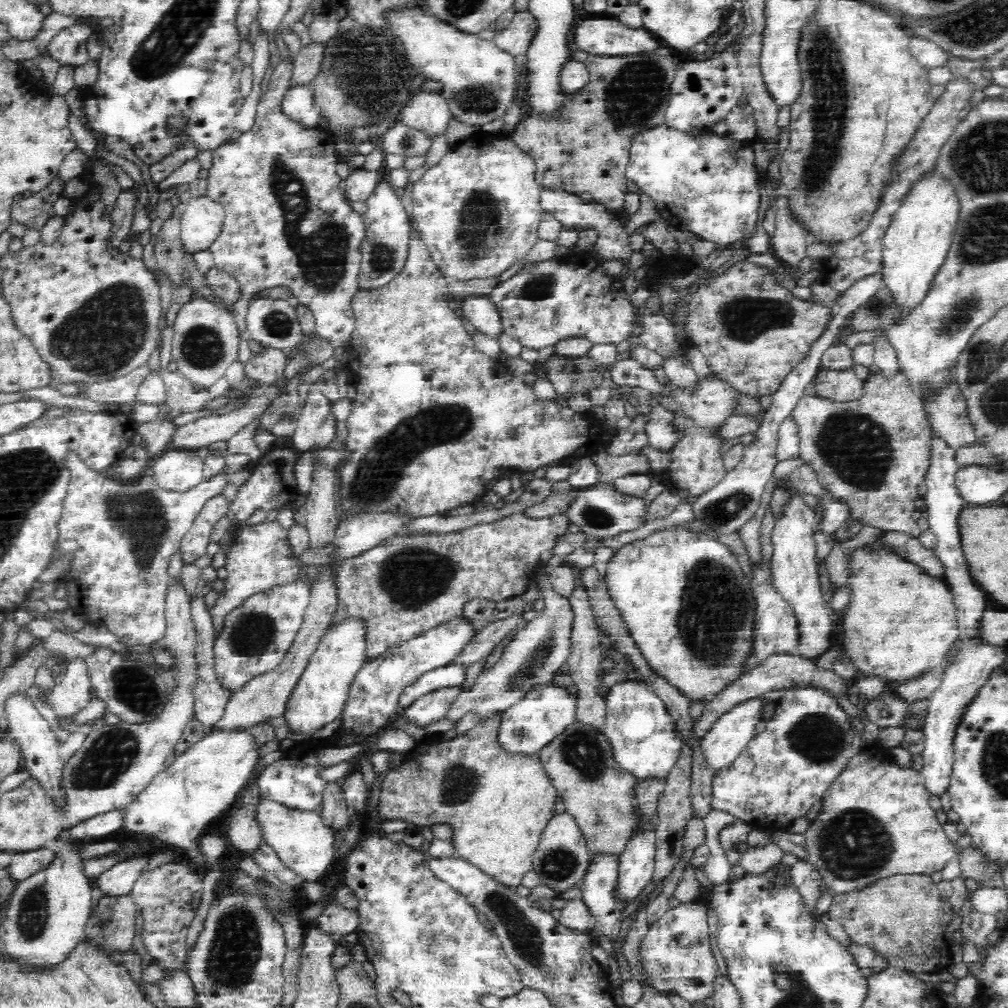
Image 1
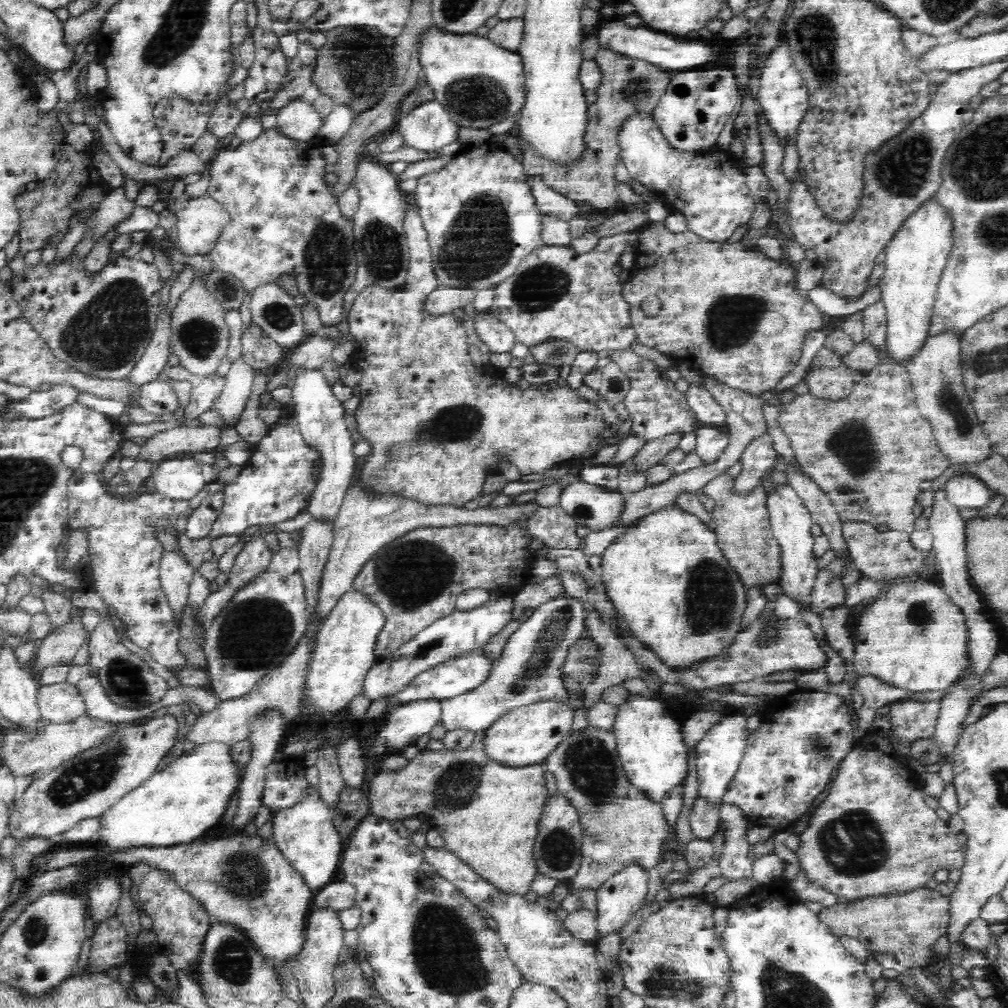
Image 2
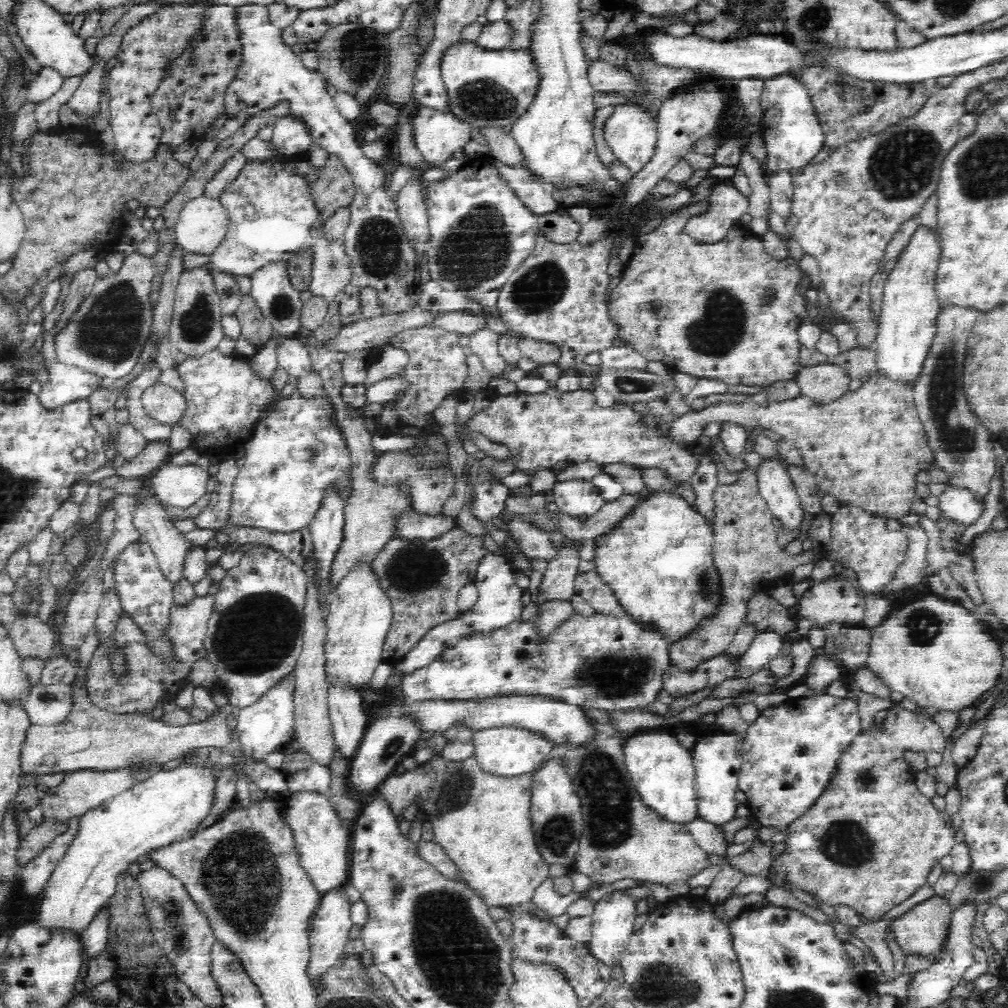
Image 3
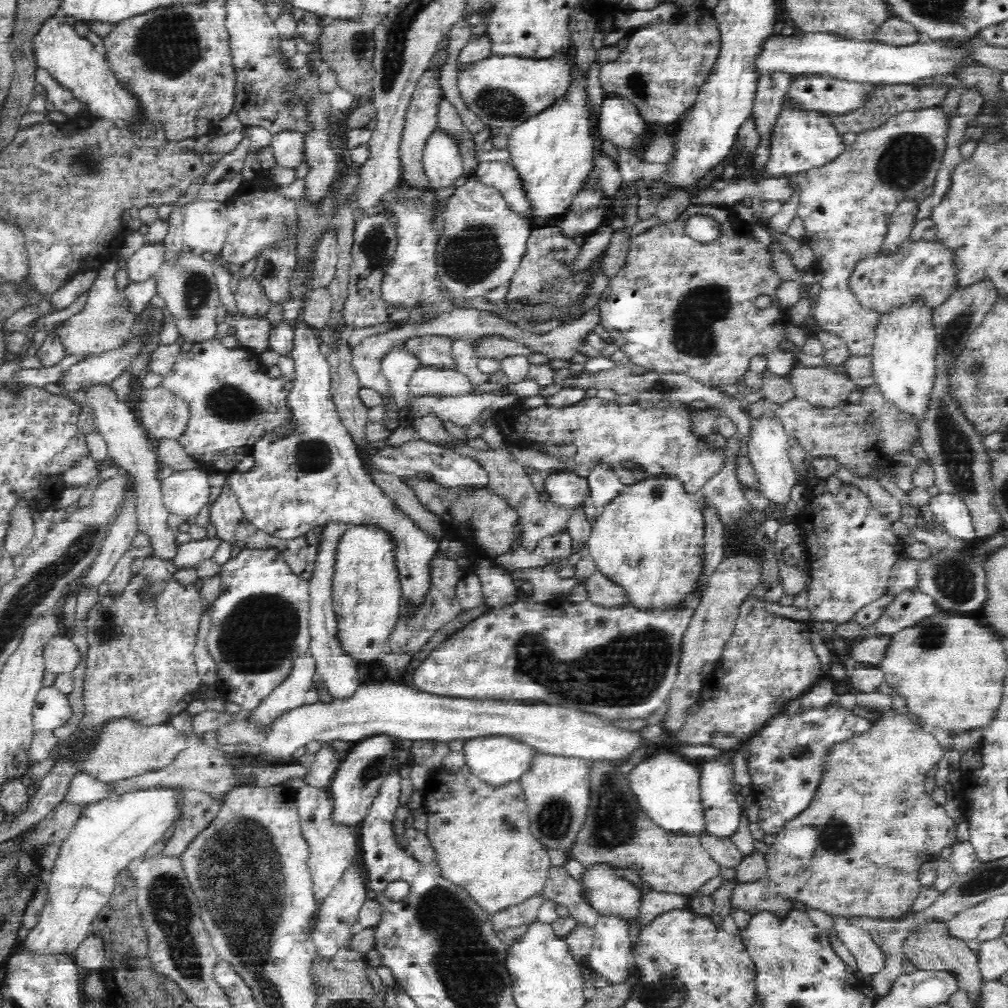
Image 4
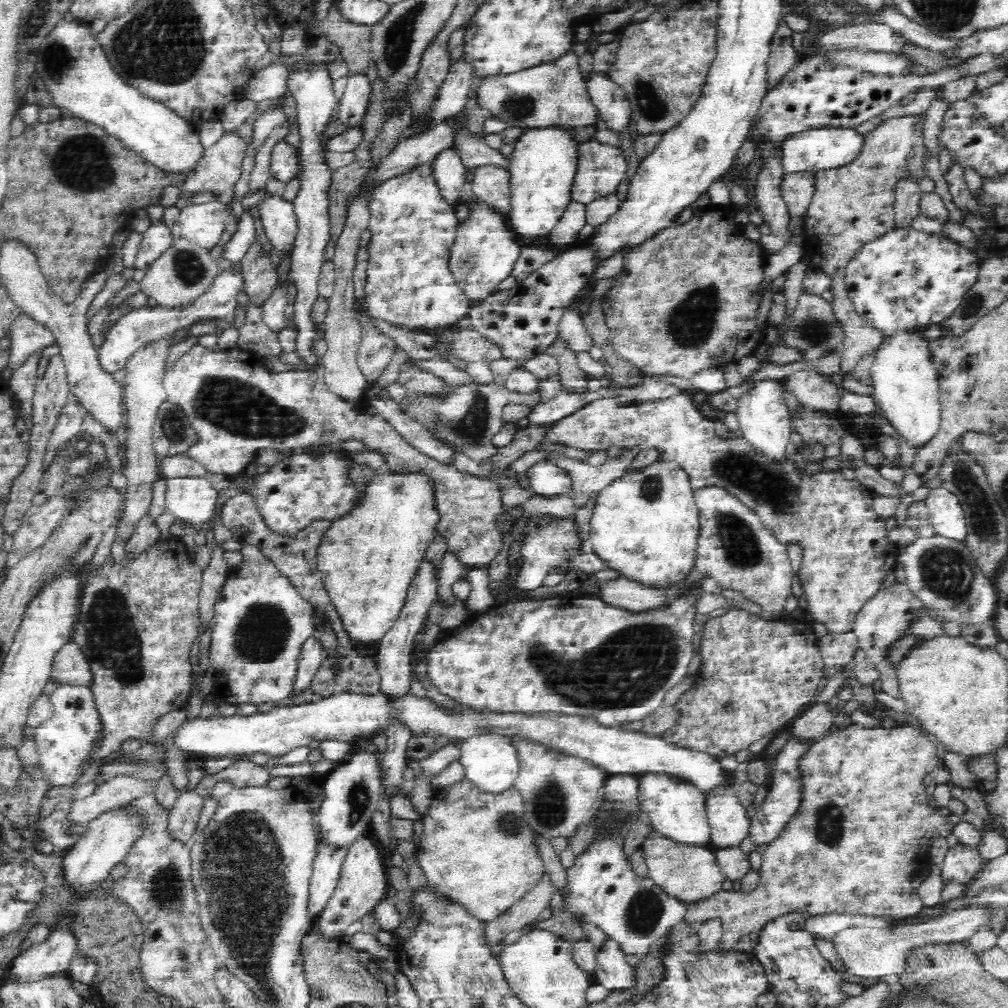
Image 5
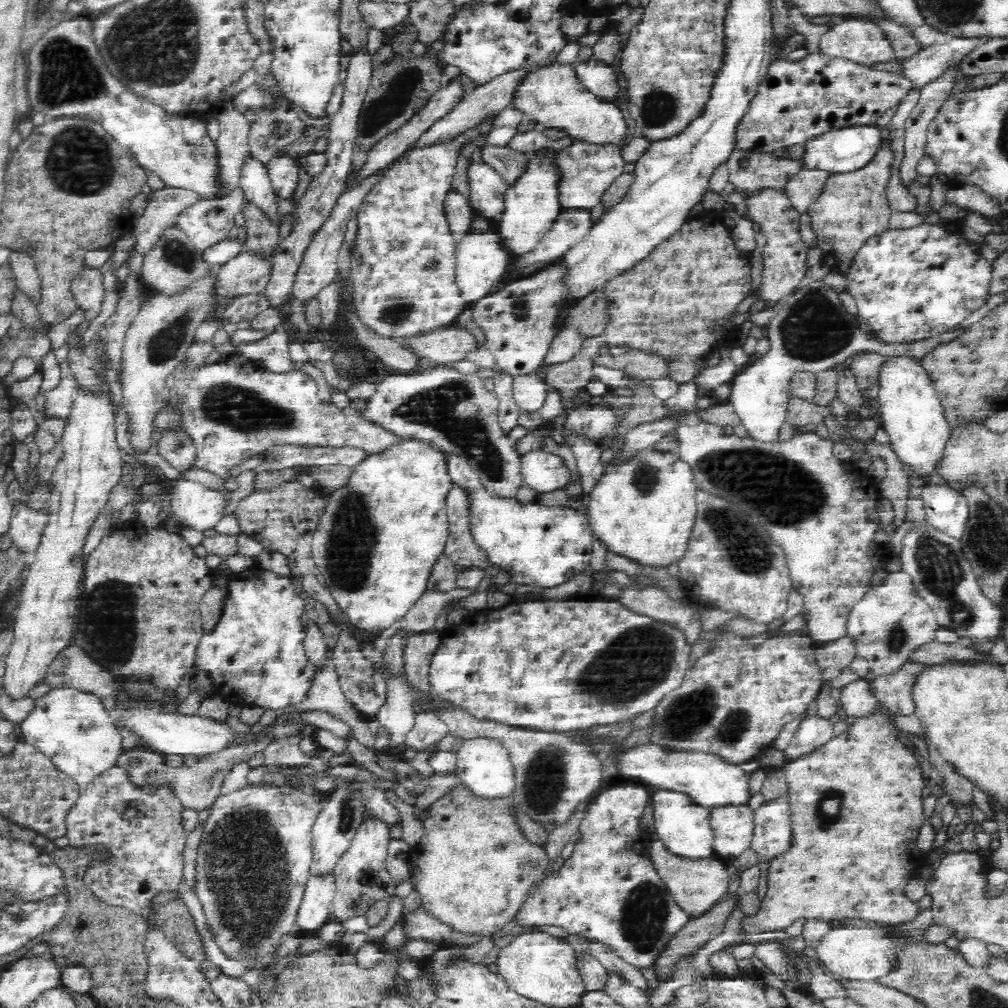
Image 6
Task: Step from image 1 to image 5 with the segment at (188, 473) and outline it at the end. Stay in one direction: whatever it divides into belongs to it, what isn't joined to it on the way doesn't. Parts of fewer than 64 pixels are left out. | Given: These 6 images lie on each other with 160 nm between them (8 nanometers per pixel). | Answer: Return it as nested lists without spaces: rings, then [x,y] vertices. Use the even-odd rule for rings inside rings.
[[[204,477],[167,480],[165,508],[177,520],[192,523],[198,528],[213,520],[216,502],[218,491]]]

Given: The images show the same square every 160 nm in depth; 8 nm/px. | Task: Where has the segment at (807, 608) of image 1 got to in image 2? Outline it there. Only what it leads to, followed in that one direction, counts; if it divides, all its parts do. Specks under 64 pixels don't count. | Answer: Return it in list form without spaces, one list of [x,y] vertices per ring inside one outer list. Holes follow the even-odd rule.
[[[774,484],[772,492],[767,493],[767,511],[773,538],[780,544],[782,550],[782,576],[780,586],[786,596],[802,603],[808,601],[812,586],[816,582],[819,572],[818,563],[812,557],[814,538],[811,533],[813,526],[809,510],[804,506],[803,500],[788,484]]]

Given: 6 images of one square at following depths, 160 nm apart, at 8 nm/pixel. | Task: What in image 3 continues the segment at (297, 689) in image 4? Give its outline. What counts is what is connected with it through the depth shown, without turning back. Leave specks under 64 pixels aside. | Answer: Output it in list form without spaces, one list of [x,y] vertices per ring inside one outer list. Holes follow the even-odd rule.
[[[293,671],[280,679],[254,704],[242,708],[236,714],[235,737],[240,740],[245,755],[260,760],[276,749],[288,747],[294,734],[294,690],[296,690],[296,673]]]

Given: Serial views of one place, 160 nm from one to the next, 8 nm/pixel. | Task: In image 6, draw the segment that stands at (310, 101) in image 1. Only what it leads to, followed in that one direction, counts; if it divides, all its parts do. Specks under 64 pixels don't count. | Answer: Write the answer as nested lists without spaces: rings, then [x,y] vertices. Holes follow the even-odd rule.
[[[277,152],[274,158],[269,160],[267,167],[274,196],[279,200],[293,198],[300,182],[300,168],[296,160]]]

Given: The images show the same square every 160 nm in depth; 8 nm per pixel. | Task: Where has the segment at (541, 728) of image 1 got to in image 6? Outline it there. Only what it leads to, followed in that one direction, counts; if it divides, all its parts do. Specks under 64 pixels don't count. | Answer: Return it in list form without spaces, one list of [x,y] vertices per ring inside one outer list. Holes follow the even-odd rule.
[[[491,738],[463,740],[456,756],[455,775],[474,796],[484,798],[484,801],[506,799],[506,796],[512,796],[515,788],[515,770],[509,759],[509,752],[497,740]]]

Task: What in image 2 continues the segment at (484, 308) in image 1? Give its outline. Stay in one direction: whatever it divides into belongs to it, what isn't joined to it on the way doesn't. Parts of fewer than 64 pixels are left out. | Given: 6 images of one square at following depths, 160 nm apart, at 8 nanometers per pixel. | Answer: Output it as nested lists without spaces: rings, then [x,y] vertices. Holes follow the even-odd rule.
[[[474,312],[473,315],[476,333],[482,342],[487,344],[489,350],[492,350],[494,354],[510,354],[514,344],[516,344],[514,333],[492,314],[480,316],[477,312]]]

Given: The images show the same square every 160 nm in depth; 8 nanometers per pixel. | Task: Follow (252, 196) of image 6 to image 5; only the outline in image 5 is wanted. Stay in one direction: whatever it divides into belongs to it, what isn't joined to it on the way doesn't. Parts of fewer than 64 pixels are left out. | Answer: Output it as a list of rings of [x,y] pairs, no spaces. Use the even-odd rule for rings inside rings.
[[[269,195],[257,205],[261,222],[272,248],[268,255],[274,265],[278,266],[286,252],[292,250],[297,233],[297,216],[293,203],[282,199],[282,196]]]

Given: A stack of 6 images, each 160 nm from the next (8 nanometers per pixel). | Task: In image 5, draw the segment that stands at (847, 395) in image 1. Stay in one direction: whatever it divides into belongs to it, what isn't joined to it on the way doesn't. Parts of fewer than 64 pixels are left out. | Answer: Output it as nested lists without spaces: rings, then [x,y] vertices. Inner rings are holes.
[[[796,371],[786,377],[783,383],[802,406],[814,411],[838,409],[839,398],[846,392],[843,387],[834,386],[831,381],[814,371]]]

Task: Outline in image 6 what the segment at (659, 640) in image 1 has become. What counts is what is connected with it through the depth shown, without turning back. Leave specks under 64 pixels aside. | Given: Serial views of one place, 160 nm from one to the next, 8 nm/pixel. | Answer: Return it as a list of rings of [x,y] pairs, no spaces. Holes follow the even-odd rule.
[[[654,446],[640,450],[619,463],[601,466],[594,489],[589,492],[586,516],[594,539],[600,540],[609,552],[626,556],[643,566],[662,566],[665,569],[680,558],[688,548],[688,540],[694,527],[697,513],[694,473],[679,453],[660,451]]]

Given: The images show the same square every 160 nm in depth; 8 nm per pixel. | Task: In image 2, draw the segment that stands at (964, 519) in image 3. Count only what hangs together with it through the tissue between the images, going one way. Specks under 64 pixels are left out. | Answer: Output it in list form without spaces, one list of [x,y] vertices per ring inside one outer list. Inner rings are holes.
[[[956,475],[946,483],[947,502],[958,510],[980,510],[993,497],[993,491],[981,479],[970,475]]]

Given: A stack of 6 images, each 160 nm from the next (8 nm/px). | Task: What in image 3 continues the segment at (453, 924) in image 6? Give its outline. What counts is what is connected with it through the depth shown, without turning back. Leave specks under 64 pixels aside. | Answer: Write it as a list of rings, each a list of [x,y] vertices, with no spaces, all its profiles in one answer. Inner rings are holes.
[[[436,755],[426,763],[418,765],[412,772],[406,771],[400,776],[392,774],[377,789],[376,794],[384,795],[396,816],[414,804],[416,796],[420,797],[420,807],[427,820],[433,826],[433,840],[446,853],[457,868],[455,874],[463,883],[468,884],[489,908],[511,907],[530,902],[534,892],[548,878],[550,863],[544,860],[538,851],[530,814],[531,773],[517,777],[503,778],[481,771],[478,761],[473,757],[462,762],[450,762]]]

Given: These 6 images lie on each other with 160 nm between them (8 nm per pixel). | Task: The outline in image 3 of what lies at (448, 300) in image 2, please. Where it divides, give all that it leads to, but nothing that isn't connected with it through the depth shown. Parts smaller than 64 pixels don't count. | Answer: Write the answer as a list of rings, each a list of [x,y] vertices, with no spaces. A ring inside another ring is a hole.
[[[417,305],[406,312],[366,317],[356,323],[343,326],[334,340],[320,345],[345,353],[364,349],[375,351],[382,345],[387,345],[396,334],[428,326],[438,314],[440,312],[433,314],[420,309]]]

